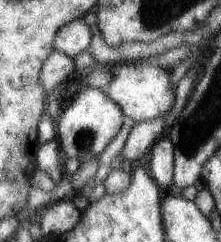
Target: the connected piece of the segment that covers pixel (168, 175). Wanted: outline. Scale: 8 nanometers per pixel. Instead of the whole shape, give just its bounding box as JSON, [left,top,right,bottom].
[149,134,176,194]

